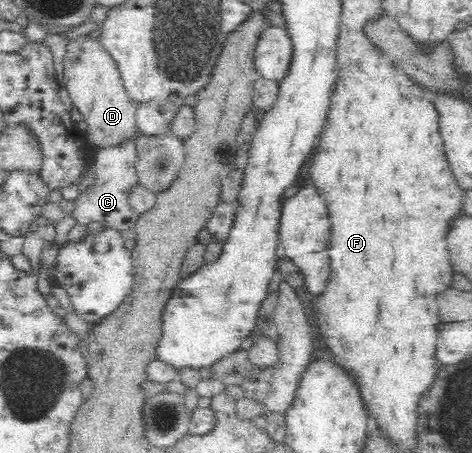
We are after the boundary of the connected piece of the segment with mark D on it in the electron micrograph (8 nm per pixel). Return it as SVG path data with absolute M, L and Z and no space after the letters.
M79 37L70 44L63 60L63 82L70 100L82 113L89 142L98 149L130 145L139 138L135 107L125 94L113 60L101 50L96 40Z

